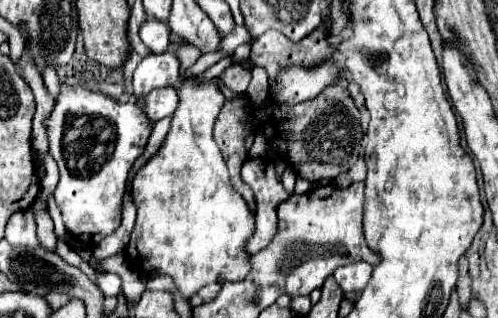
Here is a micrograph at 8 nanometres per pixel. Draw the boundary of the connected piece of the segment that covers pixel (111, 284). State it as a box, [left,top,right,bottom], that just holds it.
[97,274,123,296]

